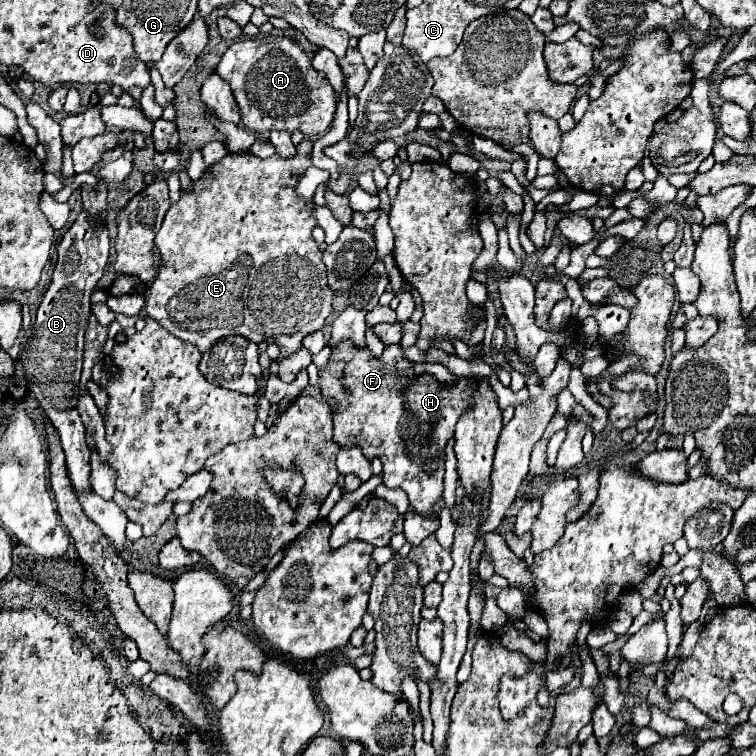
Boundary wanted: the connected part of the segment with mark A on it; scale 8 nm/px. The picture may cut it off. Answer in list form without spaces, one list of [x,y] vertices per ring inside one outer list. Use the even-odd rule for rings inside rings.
[[[256,36],[234,42],[220,58],[216,74],[230,82],[232,94],[240,106],[242,124],[254,134],[266,136],[272,130],[302,132],[320,136],[330,128],[336,112],[336,92],[328,78],[312,68],[304,46],[292,38]]]

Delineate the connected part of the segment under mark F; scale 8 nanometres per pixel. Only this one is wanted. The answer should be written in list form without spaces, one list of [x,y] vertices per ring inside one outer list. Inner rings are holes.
[[[342,342],[338,348],[332,350],[330,366],[320,370],[320,386],[322,396],[336,398],[338,410],[334,414],[334,442],[340,446],[362,446],[362,452],[368,460],[378,456],[384,464],[384,484],[402,488],[408,498],[410,506],[422,516],[436,516],[432,512],[434,504],[442,498],[444,492],[444,468],[436,470],[436,474],[424,474],[420,466],[408,462],[404,454],[404,442],[400,442],[398,424],[404,418],[404,398],[400,398],[400,390],[404,382],[412,378],[412,362],[404,358],[400,344],[388,346],[380,358],[374,358],[368,348],[360,350],[354,348],[350,342]],[[342,388],[350,388],[350,394],[344,394]]]

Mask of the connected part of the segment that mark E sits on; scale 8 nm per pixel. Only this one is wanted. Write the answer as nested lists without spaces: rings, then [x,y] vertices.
[[[304,138],[300,144],[298,144],[298,154],[294,158],[266,158],[266,160],[260,160],[256,158],[254,154],[250,152],[240,152],[240,154],[228,154],[224,156],[218,164],[210,166],[200,180],[194,182],[192,186],[192,192],[182,192],[180,196],[180,202],[178,204],[172,204],[164,222],[162,222],[162,228],[158,230],[156,234],[156,246],[160,248],[160,254],[162,254],[162,266],[160,266],[160,272],[156,276],[156,280],[152,282],[152,296],[150,296],[150,288],[148,288],[148,294],[146,294],[146,306],[144,306],[144,312],[146,316],[154,318],[160,326],[164,326],[168,332],[172,332],[174,336],[178,336],[180,340],[184,342],[190,342],[194,344],[198,350],[208,350],[208,346],[212,346],[216,340],[224,338],[224,336],[230,336],[230,334],[240,334],[256,344],[260,342],[272,342],[280,348],[282,356],[290,356],[294,354],[296,350],[302,348],[302,340],[316,332],[316,330],[322,330],[326,318],[330,316],[330,308],[332,308],[332,288],[328,286],[328,276],[326,276],[326,266],[322,262],[322,250],[318,248],[316,240],[312,238],[312,228],[316,226],[316,220],[312,216],[312,208],[306,206],[304,202],[300,202],[294,194],[294,186],[300,178],[300,174],[310,166],[308,162],[308,154],[312,150],[312,138]]]

